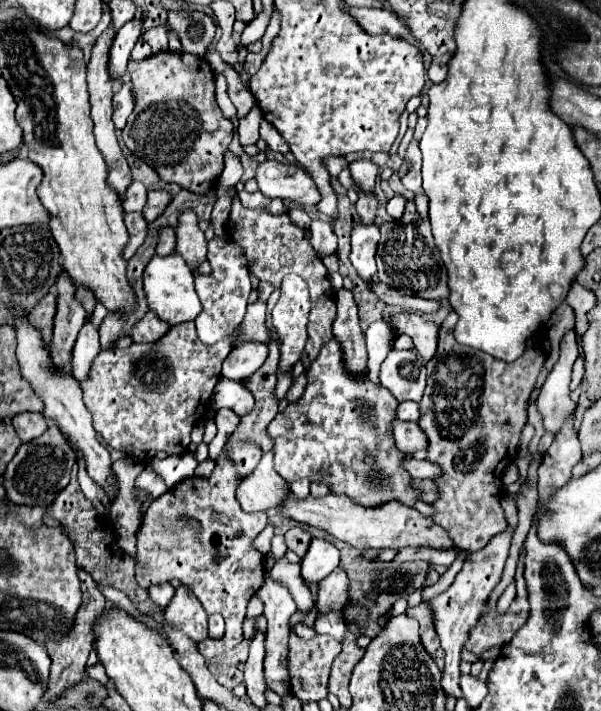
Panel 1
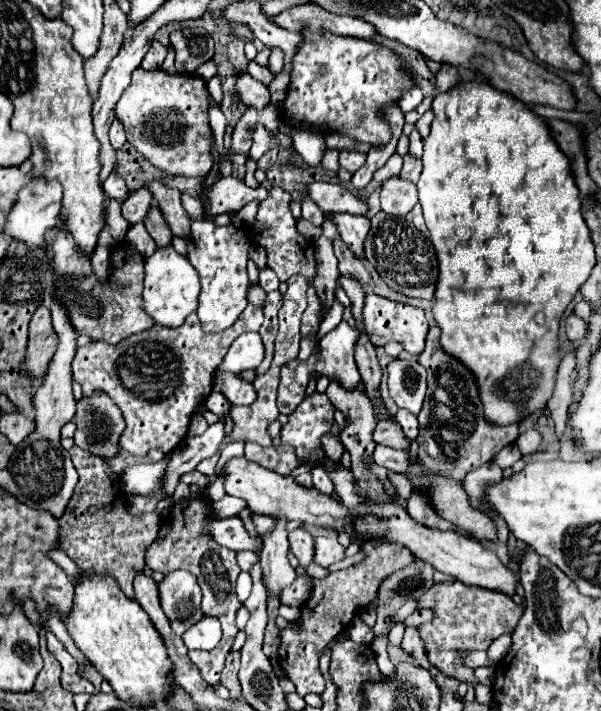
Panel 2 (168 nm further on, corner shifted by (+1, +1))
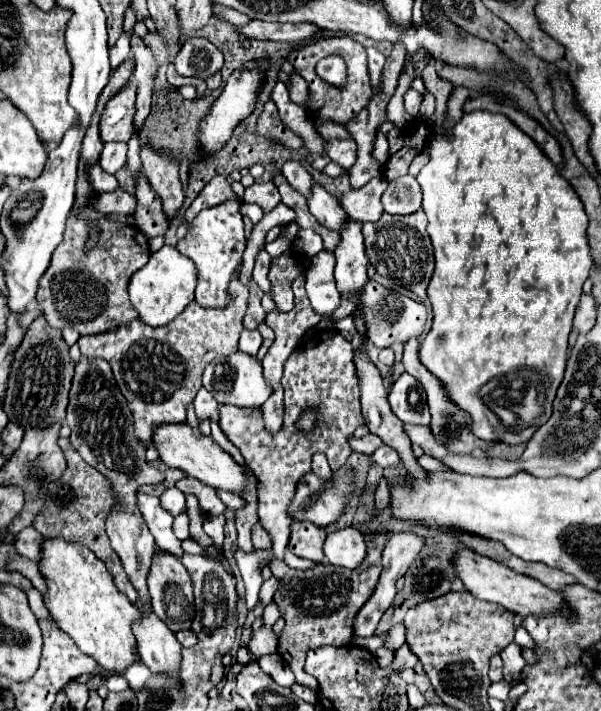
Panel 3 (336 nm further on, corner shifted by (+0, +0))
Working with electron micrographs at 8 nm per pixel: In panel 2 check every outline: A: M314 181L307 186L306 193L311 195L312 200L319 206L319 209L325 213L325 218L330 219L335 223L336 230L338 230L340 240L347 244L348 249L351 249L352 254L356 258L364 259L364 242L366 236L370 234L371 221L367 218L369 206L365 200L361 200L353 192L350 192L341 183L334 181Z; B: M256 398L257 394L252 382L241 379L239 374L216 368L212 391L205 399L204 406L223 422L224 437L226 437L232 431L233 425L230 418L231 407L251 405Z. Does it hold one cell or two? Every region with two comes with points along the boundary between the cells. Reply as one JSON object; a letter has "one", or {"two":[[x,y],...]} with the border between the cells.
{"A":{"two":[[325,214],[331,211],[345,211],[366,217]]},"B":{"two":[[212,391],[218,391],[232,406]]}}

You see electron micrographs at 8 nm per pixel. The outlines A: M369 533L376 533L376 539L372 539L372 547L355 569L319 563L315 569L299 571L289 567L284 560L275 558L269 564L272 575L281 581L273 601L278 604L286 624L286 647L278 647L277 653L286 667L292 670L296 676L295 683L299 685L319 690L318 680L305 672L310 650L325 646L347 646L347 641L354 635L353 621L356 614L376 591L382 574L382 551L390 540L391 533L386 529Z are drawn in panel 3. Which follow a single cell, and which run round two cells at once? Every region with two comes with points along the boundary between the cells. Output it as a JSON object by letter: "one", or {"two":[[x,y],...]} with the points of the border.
{"A":"one"}

